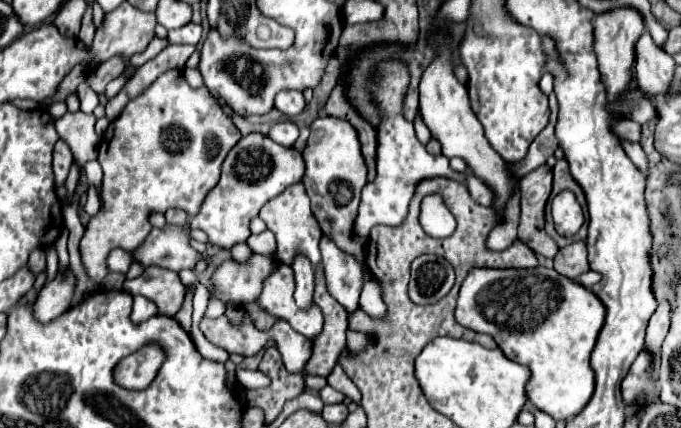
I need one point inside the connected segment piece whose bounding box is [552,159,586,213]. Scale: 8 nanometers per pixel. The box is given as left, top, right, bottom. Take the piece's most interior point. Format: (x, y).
(563, 180)

